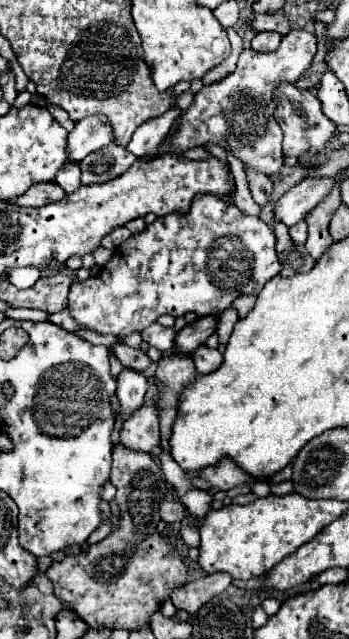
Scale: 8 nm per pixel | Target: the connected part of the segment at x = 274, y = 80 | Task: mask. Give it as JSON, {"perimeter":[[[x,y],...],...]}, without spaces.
{"perimeter":[[[292,30],[282,36],[280,46],[270,54],[254,52],[252,48],[242,50],[238,68],[220,80],[218,84],[206,86],[194,96],[194,104],[182,114],[176,136],[170,136],[176,150],[190,150],[214,142],[224,150],[232,152],[244,164],[274,176],[282,166],[282,130],[274,120],[272,92],[282,82],[296,82],[302,72],[312,64],[318,50],[316,36],[306,30]]]}

